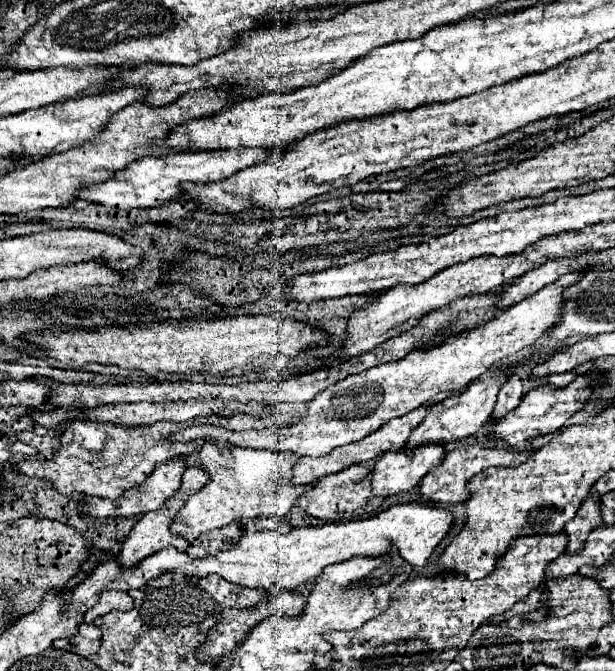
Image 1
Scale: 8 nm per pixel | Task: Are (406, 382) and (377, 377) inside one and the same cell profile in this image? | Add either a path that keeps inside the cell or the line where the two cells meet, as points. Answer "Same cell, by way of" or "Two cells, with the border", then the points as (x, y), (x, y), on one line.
Same cell, by way of (383, 372)

